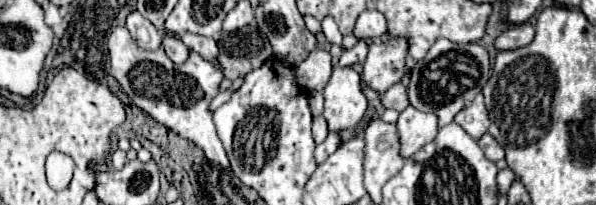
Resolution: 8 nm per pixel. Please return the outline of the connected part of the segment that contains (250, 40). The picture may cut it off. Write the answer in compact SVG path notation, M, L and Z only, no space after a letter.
M253 24L231 34L223 34L223 38L217 40L217 46L217 62L229 80L237 80L273 58L269 40Z

